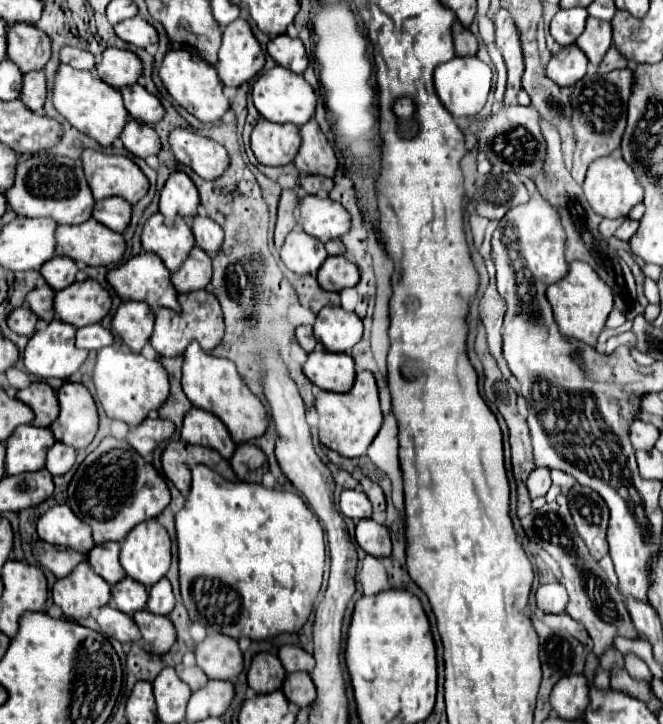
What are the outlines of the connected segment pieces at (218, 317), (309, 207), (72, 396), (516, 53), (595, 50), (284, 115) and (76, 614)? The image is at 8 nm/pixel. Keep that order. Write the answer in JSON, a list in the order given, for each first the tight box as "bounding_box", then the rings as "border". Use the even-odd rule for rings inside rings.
[{"bounding_box":[150,289,224,357],"border":[[[202,289],[190,295],[178,295],[178,301],[182,305],[182,313],[176,313],[172,309],[156,311],[156,327],[150,337],[150,345],[162,357],[182,355],[190,341],[198,341],[204,351],[212,351],[214,347],[218,347],[224,337],[224,319],[222,319],[222,309],[220,309],[216,295],[210,293],[208,289]]]},{"bounding_box":[300,195,350,243],"border":[[[306,195],[300,201],[300,223],[304,231],[322,243],[350,231],[350,213],[326,195]]]},{"bounding_box":[50,381,98,449],"border":[[[66,381],[58,391],[60,417],[50,425],[56,441],[74,449],[92,443],[98,431],[98,409],[92,393],[82,383]]]},{"bounding_box":[494,9,524,103],"border":[[[500,9],[494,15],[494,25],[496,25],[496,45],[500,47],[506,67],[508,67],[508,87],[506,87],[506,101],[514,103],[516,95],[520,91],[520,79],[524,73],[524,55],[522,55],[522,45],[520,45],[520,33],[510,17],[508,9]]]},{"bounding_box":[576,17,612,65],"border":[[[594,17],[586,19],[584,33],[576,39],[576,45],[586,53],[592,65],[600,65],[602,57],[612,45],[612,27],[608,21],[598,21]]]},{"bounding_box":[252,67,316,125],"border":[[[272,67],[270,71],[264,71],[254,87],[252,87],[252,99],[258,109],[258,113],[274,123],[294,123],[294,125],[304,125],[314,117],[316,111],[316,93],[312,85],[298,73],[288,71],[286,67]]]},{"bounding_box":[52,561,112,621],"border":[[[82,561],[82,565],[78,565],[68,577],[54,583],[52,597],[62,613],[74,621],[112,603],[110,585],[96,575],[86,561]]]}]

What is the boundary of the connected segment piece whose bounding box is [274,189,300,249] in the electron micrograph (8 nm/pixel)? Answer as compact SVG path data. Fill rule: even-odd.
M284 189L278 205L278 221L276 221L276 249L282 247L284 237L296 227L296 207L298 207L298 195L294 189Z

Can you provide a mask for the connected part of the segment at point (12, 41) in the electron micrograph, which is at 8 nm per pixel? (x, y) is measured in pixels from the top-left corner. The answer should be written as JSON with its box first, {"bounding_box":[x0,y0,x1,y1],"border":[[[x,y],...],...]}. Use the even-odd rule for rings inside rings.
{"bounding_box":[8,23,52,73],"border":[[[16,23],[8,29],[8,59],[14,61],[22,73],[44,69],[52,55],[50,37],[28,23]]]}

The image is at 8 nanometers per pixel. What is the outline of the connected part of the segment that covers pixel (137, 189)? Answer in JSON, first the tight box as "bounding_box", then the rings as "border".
{"bounding_box":[82,149,150,205],"border":[[[86,149],[82,153],[82,165],[96,201],[124,197],[130,205],[136,205],[150,189],[146,175],[128,157]]]}

